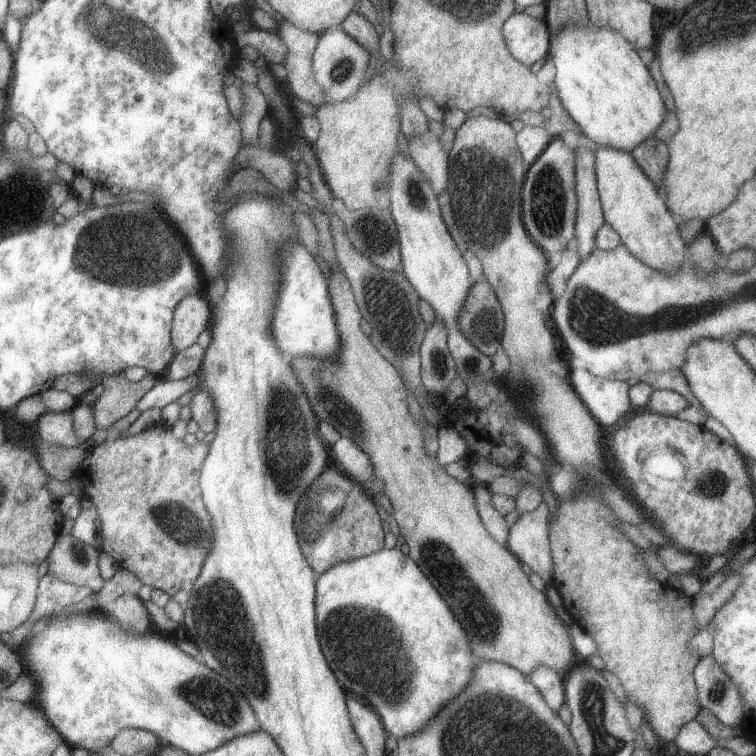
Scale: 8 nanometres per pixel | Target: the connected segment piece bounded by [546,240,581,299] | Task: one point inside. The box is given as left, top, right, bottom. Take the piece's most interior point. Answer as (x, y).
(564, 265)

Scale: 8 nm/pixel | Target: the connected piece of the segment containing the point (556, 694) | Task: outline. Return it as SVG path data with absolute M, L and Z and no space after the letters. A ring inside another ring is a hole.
M537 667L532 675L528 675L529 682L532 682L550 709L558 713L565 703L564 678L547 667Z

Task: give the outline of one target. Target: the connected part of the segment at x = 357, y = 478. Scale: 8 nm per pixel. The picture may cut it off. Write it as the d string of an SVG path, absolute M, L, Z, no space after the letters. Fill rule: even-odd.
M341 436L330 450L335 456L334 464L352 481L361 485L373 478L375 469L370 458L350 438Z

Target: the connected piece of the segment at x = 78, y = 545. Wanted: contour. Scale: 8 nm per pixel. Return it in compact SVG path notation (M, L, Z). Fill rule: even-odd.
M60 535L50 552L49 574L64 583L88 587L98 593L105 584L101 578L98 559L102 550L80 540Z

